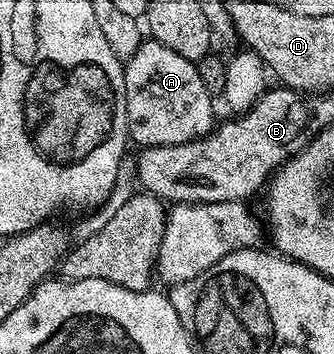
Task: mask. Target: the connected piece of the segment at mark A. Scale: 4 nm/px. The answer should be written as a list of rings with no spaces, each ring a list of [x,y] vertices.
[[[152,38],[142,39],[139,50],[124,61],[125,70],[125,105],[127,106],[127,122],[129,123],[129,139],[137,146],[167,146],[168,144],[186,144],[208,136],[215,127],[213,120],[213,96],[201,77],[201,72],[194,61],[183,58],[183,54],[175,54],[175,50],[167,50],[159,41]]]

